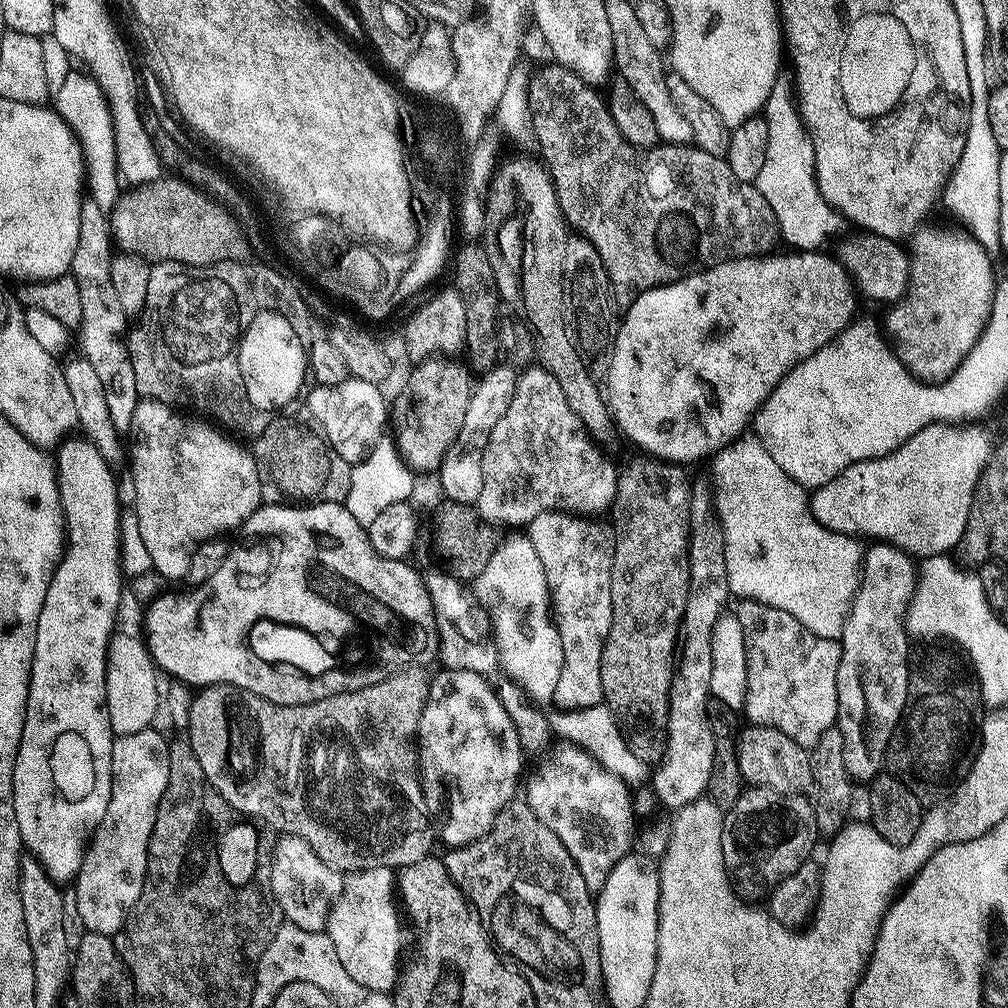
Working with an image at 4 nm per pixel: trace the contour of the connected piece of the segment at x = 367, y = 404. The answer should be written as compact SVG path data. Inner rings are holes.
M351 378L338 382L338 386L316 384L307 389L308 412L316 419L315 425L328 445L340 457L346 458L350 465L360 464L370 455L372 447L386 435L387 428L384 427L388 424L388 418L390 422L390 404L384 401L380 391L381 385Z

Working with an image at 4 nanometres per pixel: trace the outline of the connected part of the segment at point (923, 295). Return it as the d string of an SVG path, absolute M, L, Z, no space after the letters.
M928 234L916 244L916 257L911 257L914 282L911 287L912 304L903 311L895 311L890 326L890 340L900 360L912 374L925 382L947 380L978 342L982 330L993 315L992 299L996 296L996 276L992 273L993 260L983 247L969 235Z

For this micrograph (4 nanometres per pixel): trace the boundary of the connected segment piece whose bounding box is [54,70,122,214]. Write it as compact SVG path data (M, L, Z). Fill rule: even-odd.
M72 70L68 73L66 82L54 97L54 107L56 113L71 126L72 132L75 133L84 149L88 188L94 207L112 214L122 195L122 181L118 170L118 154L114 140L114 122L108 100L104 97L104 92L98 86L96 79L87 71L79 71Z

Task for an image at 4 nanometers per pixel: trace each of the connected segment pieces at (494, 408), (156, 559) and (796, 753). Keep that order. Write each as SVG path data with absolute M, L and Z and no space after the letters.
M500 364L487 369L473 387L470 406L467 407L465 421L459 431L458 438L450 450L443 456L438 469L440 486L451 503L473 505L482 490L482 454L489 441L490 432L494 430L498 419L506 414L510 406L516 385L517 371L508 364Z
M142 398L137 402L130 439L132 439L130 478L134 482L136 495L134 509L142 541L150 556L155 575L165 576L168 580L183 581L190 570L190 558L194 550L198 550L201 542L219 537L227 528L239 529L256 513L256 509L261 507L261 469L256 463L255 455L249 449L247 452L242 445L235 444L232 441L235 439L225 434L219 427L203 419L181 414L171 404L163 404L157 400Z
M761 724L745 727L745 732L735 737L736 762L740 767L741 777L749 785L769 788L775 792L804 794L812 787L809 749L798 746L794 738L786 738L782 730L767 728Z

